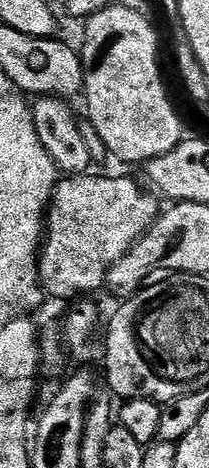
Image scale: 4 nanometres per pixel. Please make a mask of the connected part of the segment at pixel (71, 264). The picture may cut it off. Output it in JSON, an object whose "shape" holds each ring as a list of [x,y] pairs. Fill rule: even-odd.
{"shape":[[[86,173],[84,175],[71,175],[62,178],[60,182],[58,182],[57,188],[53,191],[53,200],[49,203],[45,233],[37,260],[37,275],[41,279],[41,290],[48,298],[50,295],[53,299],[71,299],[70,301],[77,301],[82,297],[96,296],[96,291],[99,290],[100,287],[102,290],[102,288],[106,286],[111,265],[115,265],[115,261],[119,261],[123,258],[125,254],[137,244],[138,239],[149,230],[149,226],[157,220],[159,206],[157,207],[158,196],[156,194],[153,194],[154,196],[148,195],[133,179],[116,179],[113,175],[93,174],[94,173]]]}

